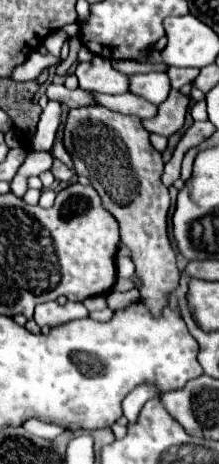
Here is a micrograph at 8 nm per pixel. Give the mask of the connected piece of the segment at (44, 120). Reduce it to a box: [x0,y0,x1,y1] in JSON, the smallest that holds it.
[31,101,61,151]

